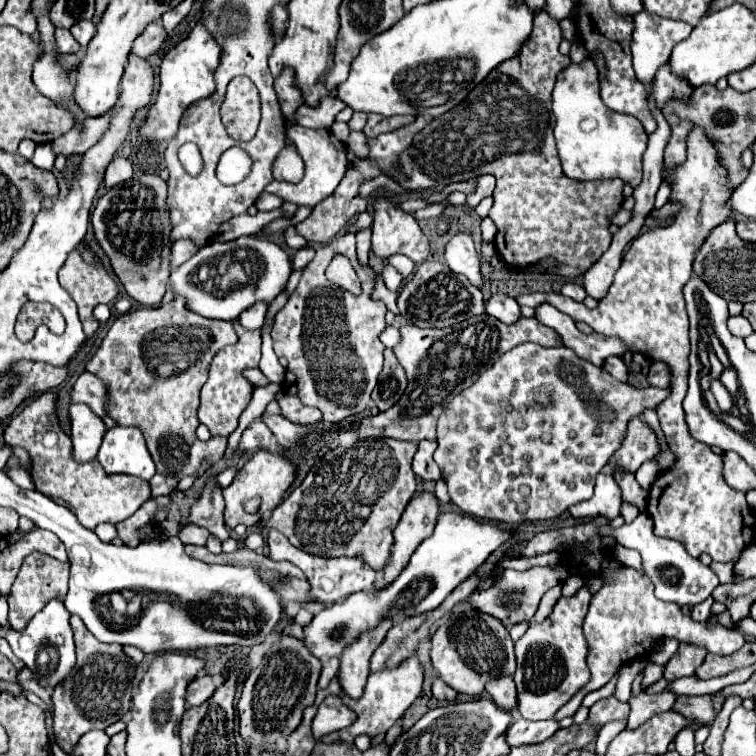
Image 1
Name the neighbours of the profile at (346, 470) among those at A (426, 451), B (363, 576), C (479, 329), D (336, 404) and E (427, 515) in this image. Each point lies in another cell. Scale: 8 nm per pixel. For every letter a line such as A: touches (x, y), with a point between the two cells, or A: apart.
A: touches (412, 460)
B: touches (321, 555)
C: touches (390, 437)
D: apart
E: touches (395, 528)

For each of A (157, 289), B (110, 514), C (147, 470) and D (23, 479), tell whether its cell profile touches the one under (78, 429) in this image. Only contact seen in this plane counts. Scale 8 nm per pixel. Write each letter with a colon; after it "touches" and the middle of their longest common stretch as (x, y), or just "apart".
A: apart
B: touches (71, 454)
C: touches (100, 443)
D: apart

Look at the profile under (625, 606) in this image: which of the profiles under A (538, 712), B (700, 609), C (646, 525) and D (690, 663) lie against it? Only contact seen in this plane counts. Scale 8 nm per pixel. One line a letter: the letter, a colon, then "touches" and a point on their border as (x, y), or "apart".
A: touches (586, 641)
B: touches (696, 620)
C: touches (655, 594)
D: touches (696, 646)

